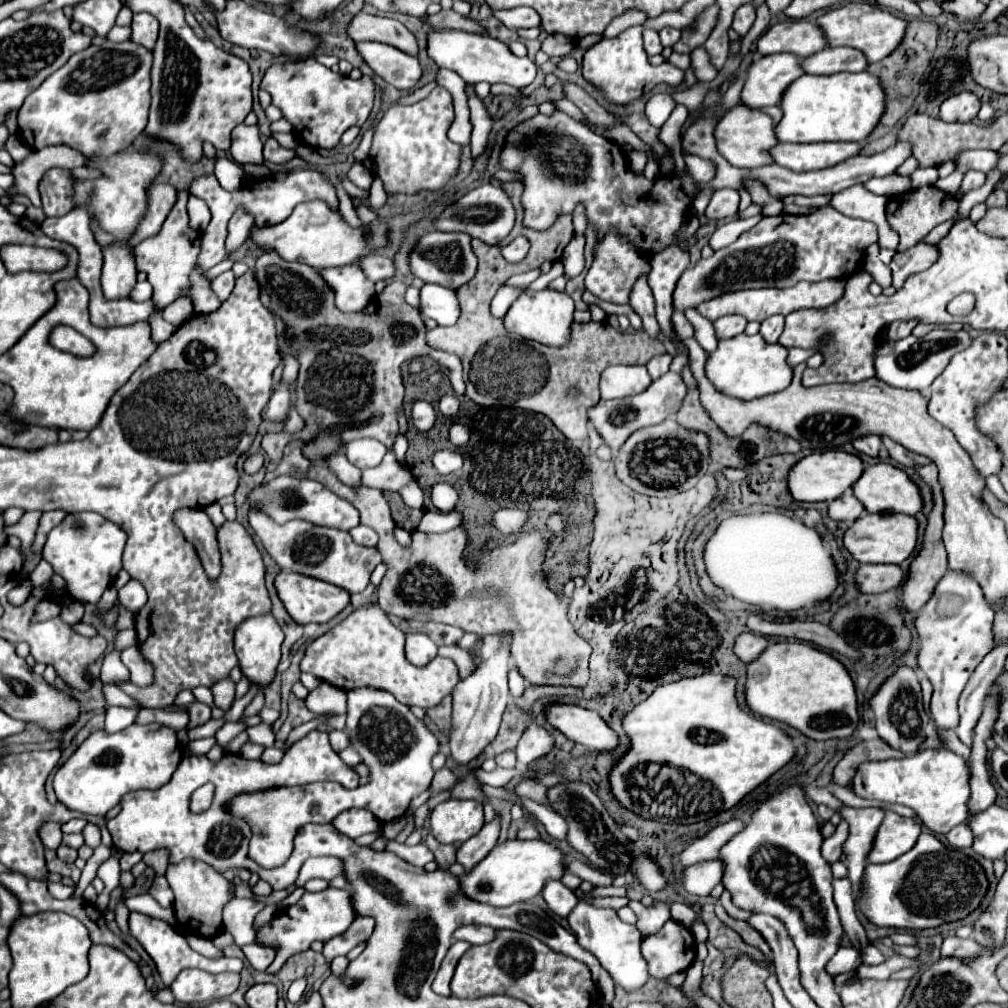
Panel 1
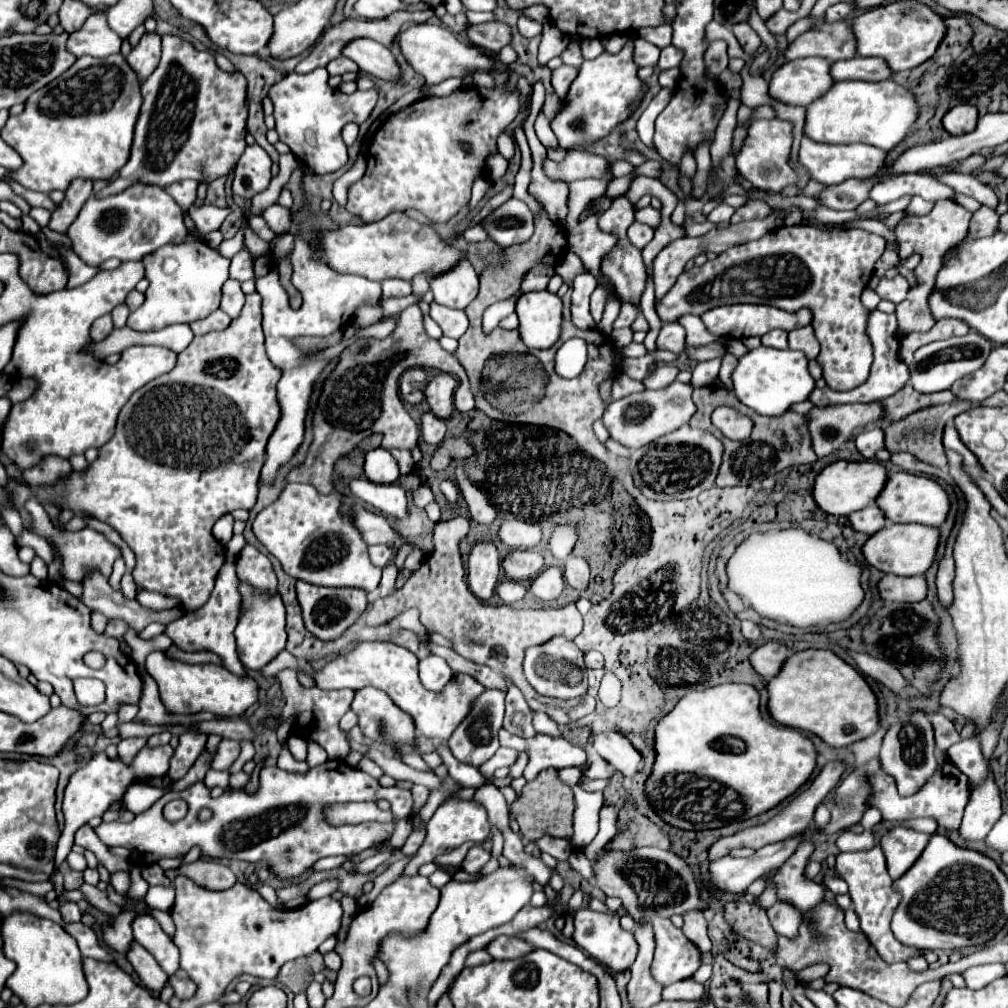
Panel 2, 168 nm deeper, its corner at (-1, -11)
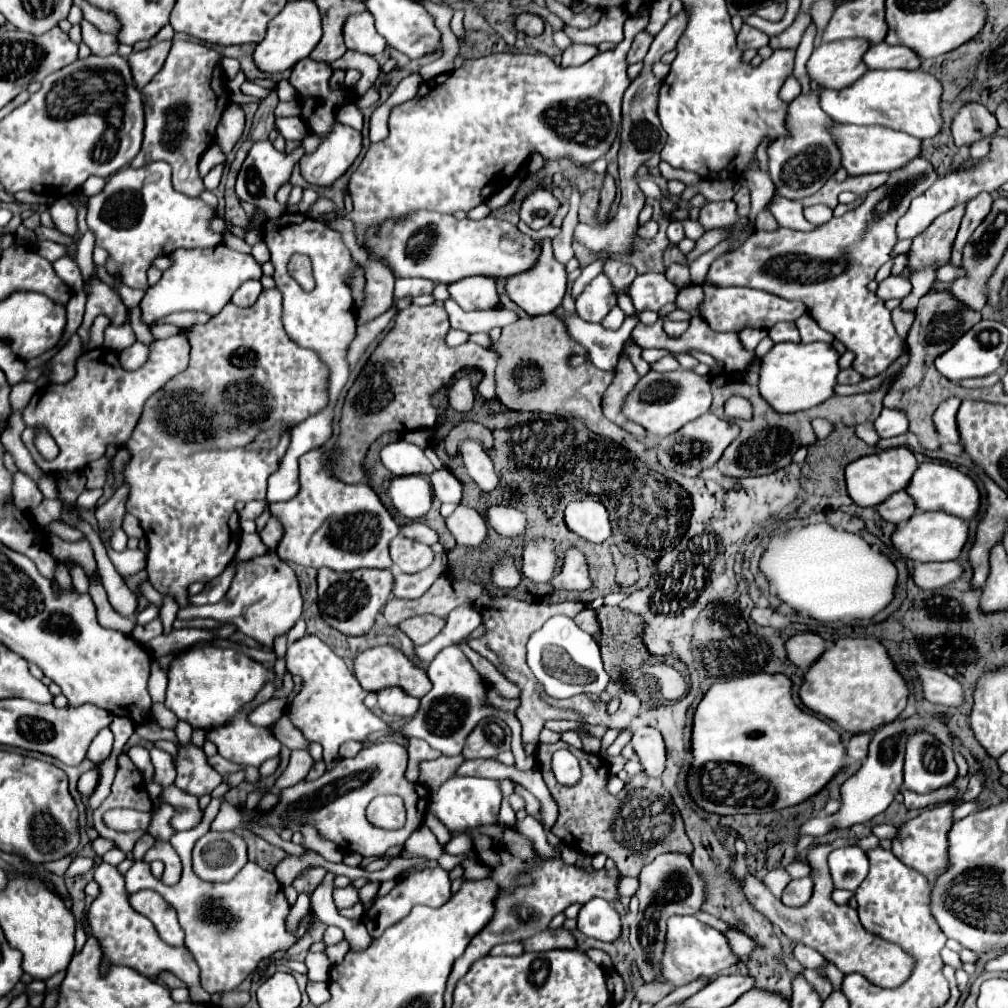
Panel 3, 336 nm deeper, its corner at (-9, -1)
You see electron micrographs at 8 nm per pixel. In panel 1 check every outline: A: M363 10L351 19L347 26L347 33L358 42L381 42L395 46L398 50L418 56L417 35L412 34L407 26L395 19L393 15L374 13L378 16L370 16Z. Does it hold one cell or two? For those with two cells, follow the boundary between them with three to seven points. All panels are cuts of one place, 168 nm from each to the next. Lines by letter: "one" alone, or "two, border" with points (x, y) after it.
A: one

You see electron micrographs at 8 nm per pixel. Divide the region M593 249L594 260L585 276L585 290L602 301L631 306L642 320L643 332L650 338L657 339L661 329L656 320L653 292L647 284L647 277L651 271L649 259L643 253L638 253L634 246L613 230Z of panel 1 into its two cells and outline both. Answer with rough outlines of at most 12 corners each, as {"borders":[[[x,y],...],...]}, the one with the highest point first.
{"borders":[[[613,230],[593,249],[585,290],[630,305],[649,259]],[[639,278],[631,290],[630,305],[640,316],[643,332],[657,339],[653,292]]]}

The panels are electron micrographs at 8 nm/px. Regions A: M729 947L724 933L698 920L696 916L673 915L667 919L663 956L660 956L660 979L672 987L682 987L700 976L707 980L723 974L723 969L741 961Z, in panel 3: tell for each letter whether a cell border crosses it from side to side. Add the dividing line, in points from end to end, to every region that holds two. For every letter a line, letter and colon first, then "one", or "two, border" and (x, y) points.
A: one

